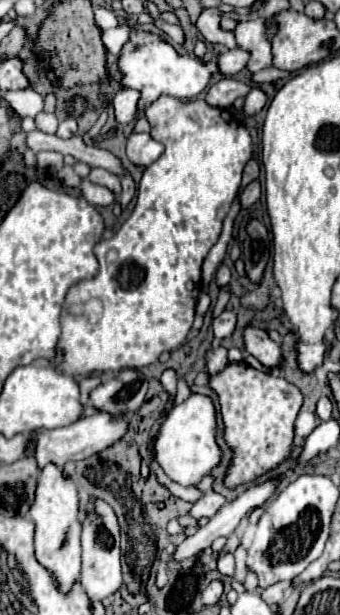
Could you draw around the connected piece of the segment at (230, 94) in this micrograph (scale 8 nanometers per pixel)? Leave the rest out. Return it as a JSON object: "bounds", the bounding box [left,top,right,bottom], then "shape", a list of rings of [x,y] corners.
{"bounds":[205,77,249,109],"shape":[[[223,77],[209,87],[205,101],[213,107],[228,109],[237,98],[245,98],[247,91],[249,91],[249,87],[245,83],[239,83],[239,81],[230,77]]]}

